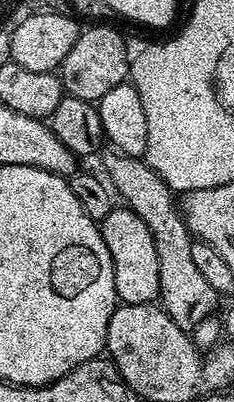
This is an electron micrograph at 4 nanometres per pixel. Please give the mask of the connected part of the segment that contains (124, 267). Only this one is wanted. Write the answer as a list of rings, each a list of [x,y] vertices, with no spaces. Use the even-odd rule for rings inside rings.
[[[113,207],[105,219],[98,222],[105,239],[105,247],[113,263],[113,283],[116,298],[124,305],[149,305],[158,298],[161,287],[161,271],[157,267],[157,247],[153,247],[153,235],[132,209]]]

